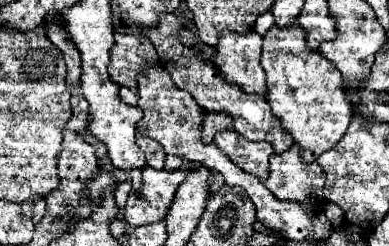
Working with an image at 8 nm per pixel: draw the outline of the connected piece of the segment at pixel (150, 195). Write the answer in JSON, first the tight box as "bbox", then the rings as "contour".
{"bbox":[124,162,196,226],"contour":[[[188,162],[188,168],[180,168],[174,172],[168,170],[154,170],[150,166],[142,168],[142,194],[130,192],[128,202],[124,206],[124,220],[132,226],[142,226],[142,224],[154,224],[162,220],[172,206],[174,194],[178,186],[184,182],[188,176],[186,170],[194,170],[196,164]]]}

